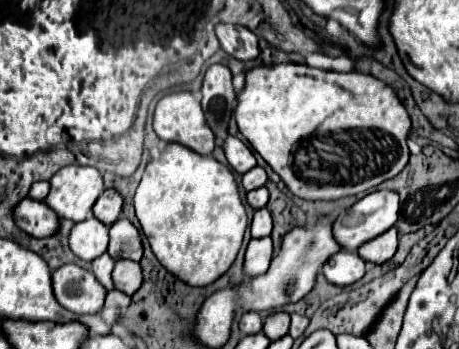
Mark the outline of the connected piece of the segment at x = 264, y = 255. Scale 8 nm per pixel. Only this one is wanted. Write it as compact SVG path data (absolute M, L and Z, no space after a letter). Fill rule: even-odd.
M251 238L247 252L245 252L245 272L247 276L259 276L269 268L273 256L271 238Z

